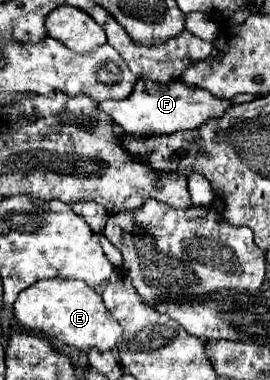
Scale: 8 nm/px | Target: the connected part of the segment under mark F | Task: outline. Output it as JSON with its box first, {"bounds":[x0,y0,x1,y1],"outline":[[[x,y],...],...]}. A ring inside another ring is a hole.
{"bounds":[97,79,231,137],"outline":[[[139,79],[133,87],[133,93],[127,99],[99,103],[97,109],[107,113],[113,119],[113,123],[119,125],[125,133],[147,137],[147,135],[175,133],[179,129],[195,129],[211,117],[221,117],[229,105],[231,105],[229,101],[217,99],[201,87],[185,85],[179,79],[171,83],[151,83],[151,81]]]}

